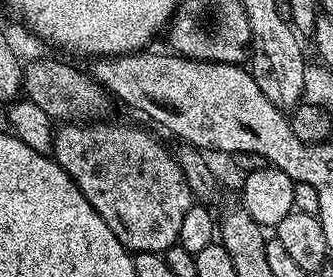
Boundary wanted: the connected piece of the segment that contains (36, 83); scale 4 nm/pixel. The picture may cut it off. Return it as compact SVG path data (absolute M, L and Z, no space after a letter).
M35 58L24 65L22 93L26 101L37 104L41 112L45 112L59 124L86 124L106 119L110 115L107 113L111 110L111 102L113 103L112 95L101 84L97 84L86 69L78 70L77 67L70 66L67 62L58 62L55 58Z

